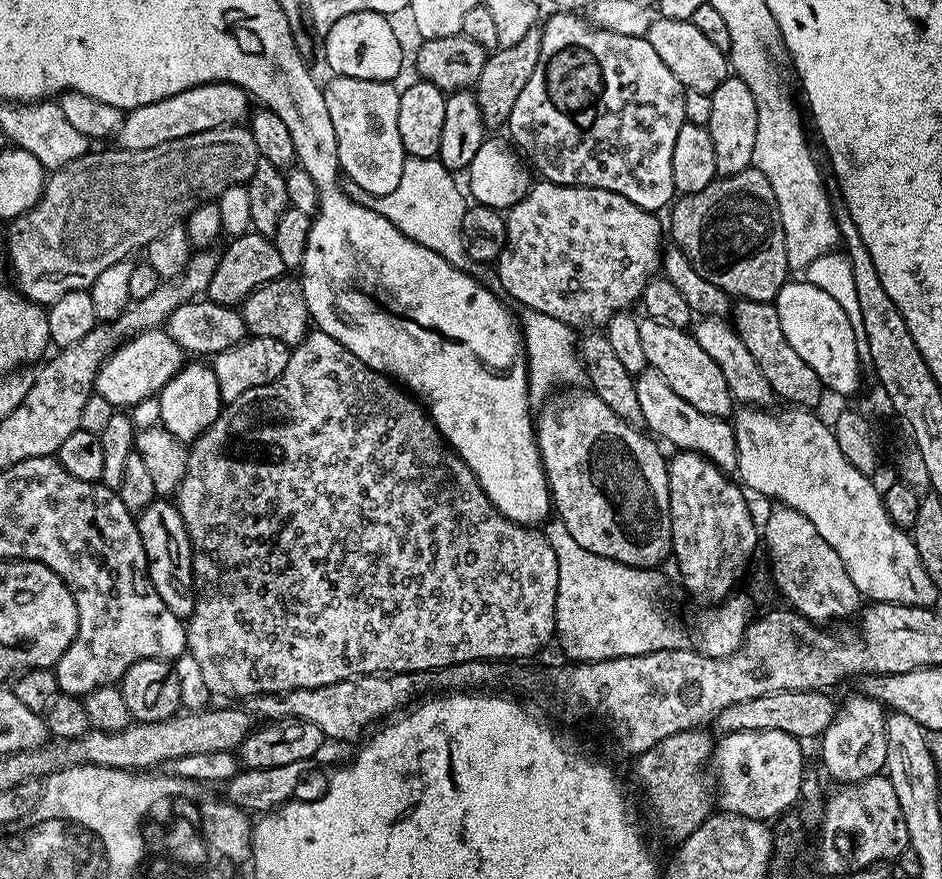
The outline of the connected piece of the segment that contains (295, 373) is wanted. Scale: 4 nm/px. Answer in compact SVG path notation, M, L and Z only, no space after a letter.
M319 330L309 331L308 335L292 348L290 362L286 362L286 370L269 384L266 395L272 399L274 407L280 411L281 420L277 424L259 424L252 417L252 412L247 408L247 403L240 402L230 404L220 409L220 417L196 440L191 441L188 450L188 469L182 478L180 488L177 490L174 503L176 509L182 514L182 522L188 531L188 537L192 543L192 577L196 587L196 601L192 615L187 617L186 627L188 630L187 655L193 656L202 670L202 679L205 680L209 693L216 696L260 696L263 692L289 692L295 688L317 688L318 686L330 686L334 682L342 682L353 674L391 674L394 672L434 672L438 668L445 668L451 664L461 664L471 660L491 660L493 662L517 662L527 656L535 654L539 648L544 648L548 643L553 643L557 635L556 630L556 595L558 594L558 558L554 554L554 546L550 546L547 535L535 527L525 527L516 524L510 518L506 518L490 502L488 495L482 490L478 478L448 447L440 431L434 426L434 422L424 411L424 405L413 398L399 383L393 382L383 372L376 372L370 366L366 366L342 342L330 338L330 334Z

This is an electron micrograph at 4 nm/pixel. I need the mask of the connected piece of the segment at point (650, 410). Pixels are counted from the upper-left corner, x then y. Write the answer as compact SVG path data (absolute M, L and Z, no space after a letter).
M645 367L644 371L635 377L635 381L638 403L642 406L643 427L653 437L659 438L665 445L673 444L673 449L702 454L710 463L717 464L721 471L727 474L735 473L736 435L727 419L694 410L694 406L690 406L686 398L678 398L678 394L674 394L674 389L670 387L670 382L666 382L666 378L662 378L662 374L652 368Z

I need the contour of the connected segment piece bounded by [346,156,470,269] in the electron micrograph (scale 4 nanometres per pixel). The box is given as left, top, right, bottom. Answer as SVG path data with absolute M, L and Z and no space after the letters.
M408 156L402 166L402 179L398 181L395 190L390 190L390 194L372 196L369 192L361 192L360 187L354 183L349 183L346 191L360 204L394 222L394 226L398 226L406 238L426 246L426 250L434 250L434 254L446 258L446 262L455 268L467 269L470 261L462 238L462 218L468 212L470 204L469 201L464 201L455 178L457 177L438 158Z

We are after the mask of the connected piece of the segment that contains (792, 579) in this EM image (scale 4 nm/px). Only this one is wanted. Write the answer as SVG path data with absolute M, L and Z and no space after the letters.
M781 504L774 507L768 521L762 524L762 544L768 547L772 580L777 590L807 620L821 622L855 617L862 607L862 597L854 582L850 582L850 574L846 574L842 558L838 558L830 542L826 542L826 538L814 530L814 522L810 522L810 518Z

